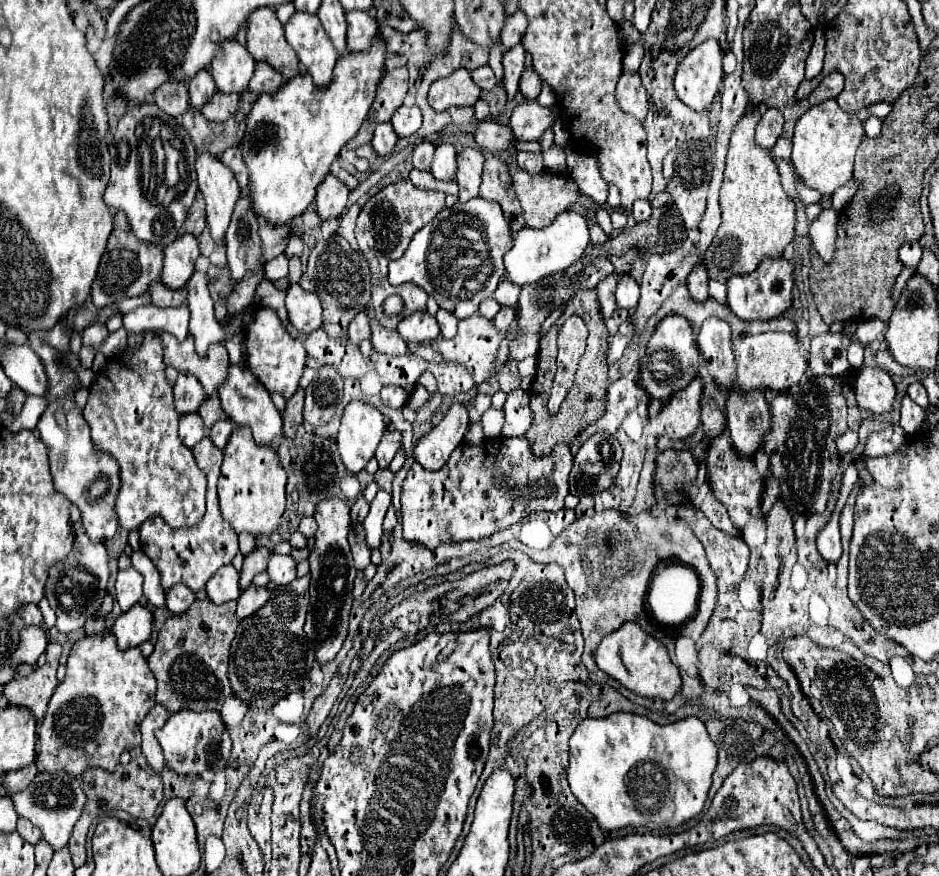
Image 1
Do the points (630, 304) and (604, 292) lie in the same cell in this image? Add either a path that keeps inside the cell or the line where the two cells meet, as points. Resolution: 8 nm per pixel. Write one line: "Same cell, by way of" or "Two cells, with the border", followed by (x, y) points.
Two cells, with the border (617, 308), (615, 300), (615, 290), (619, 278), (621, 277), (621, 274)

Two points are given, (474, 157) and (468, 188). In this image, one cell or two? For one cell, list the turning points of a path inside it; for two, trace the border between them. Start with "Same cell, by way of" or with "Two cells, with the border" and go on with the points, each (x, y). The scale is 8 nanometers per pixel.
Same cell, by way of (473, 173)

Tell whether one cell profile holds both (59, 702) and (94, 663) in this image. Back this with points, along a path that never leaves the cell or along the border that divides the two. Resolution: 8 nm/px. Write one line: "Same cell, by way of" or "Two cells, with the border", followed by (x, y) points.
Same cell, by way of (81, 683)

